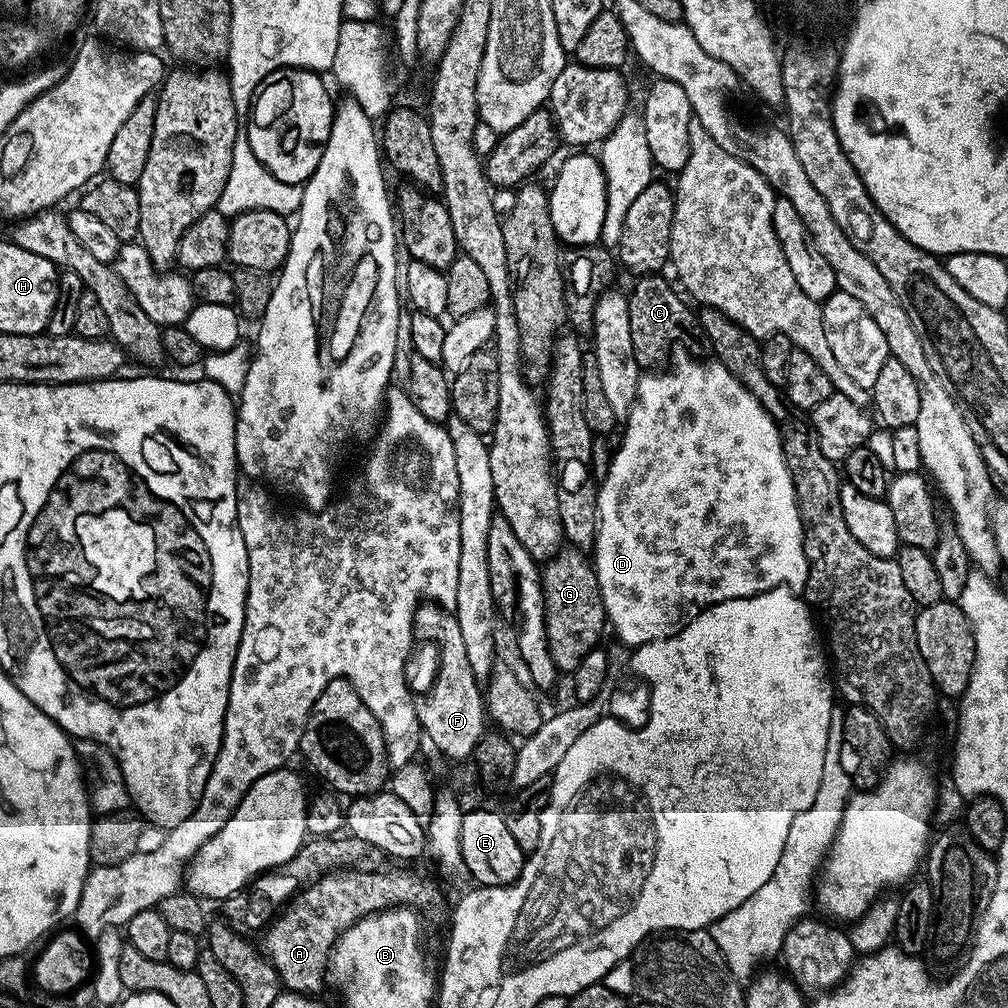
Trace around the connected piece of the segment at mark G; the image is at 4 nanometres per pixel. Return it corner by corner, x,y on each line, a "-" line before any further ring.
565,547
547,561
542,568
544,605
546,606
546,634
550,654
561,673
576,671
582,660
601,643
600,635
606,632
604,603
598,586
596,570
583,551

